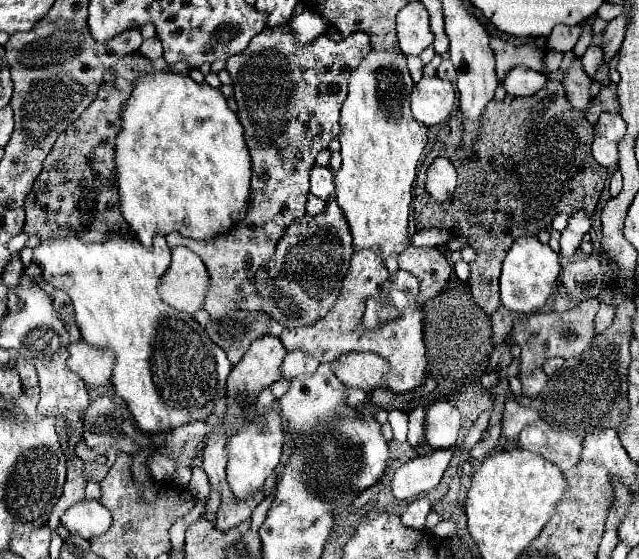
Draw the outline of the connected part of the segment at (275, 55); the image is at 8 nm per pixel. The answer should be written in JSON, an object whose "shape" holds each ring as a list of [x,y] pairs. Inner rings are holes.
{"shape":[[[281,25],[275,29],[263,29],[259,35],[251,39],[243,53],[237,53],[227,59],[227,71],[233,79],[235,101],[239,105],[239,119],[245,127],[247,145],[253,159],[253,179],[251,179],[251,199],[247,215],[241,223],[237,223],[227,235],[219,235],[211,241],[179,241],[177,233],[167,235],[167,245],[177,247],[185,245],[207,265],[211,275],[211,289],[205,299],[205,309],[211,319],[223,317],[229,311],[235,311],[239,303],[255,293],[255,273],[261,265],[265,265],[273,253],[275,245],[283,237],[285,229],[305,215],[305,203],[309,195],[309,173],[315,165],[315,157],[319,151],[327,149],[333,139],[339,137],[339,111],[347,97],[347,81],[351,71],[363,61],[363,57],[371,51],[369,35],[349,35],[347,39],[333,41],[327,35],[319,35],[315,41],[307,45],[299,45],[293,39],[291,27]]]}

